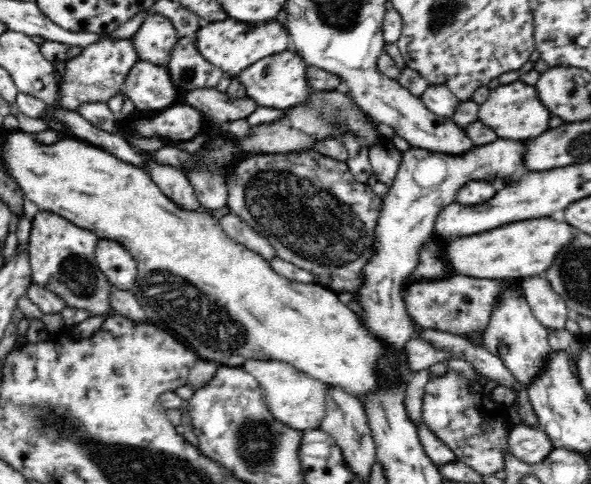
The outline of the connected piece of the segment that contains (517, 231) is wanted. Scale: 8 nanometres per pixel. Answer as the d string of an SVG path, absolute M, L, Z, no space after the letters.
M541 217L513 222L483 234L471 234L465 238L455 238L441 242L445 246L443 254L451 262L451 272L473 278L499 280L522 280L527 277L541 277L553 264L555 256L573 240L574 230L565 222L555 222L559 218Z

